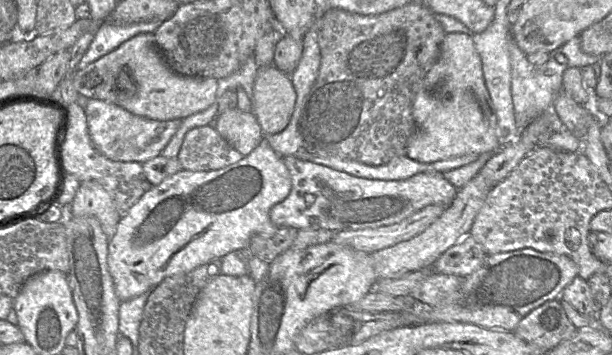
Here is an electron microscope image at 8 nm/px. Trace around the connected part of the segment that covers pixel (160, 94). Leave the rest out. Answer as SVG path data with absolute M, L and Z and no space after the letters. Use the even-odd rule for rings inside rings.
M141 33L84 69L78 69L73 85L90 99L113 103L143 118L167 121L182 120L211 106L216 99L218 80L175 73L158 50L153 33Z

